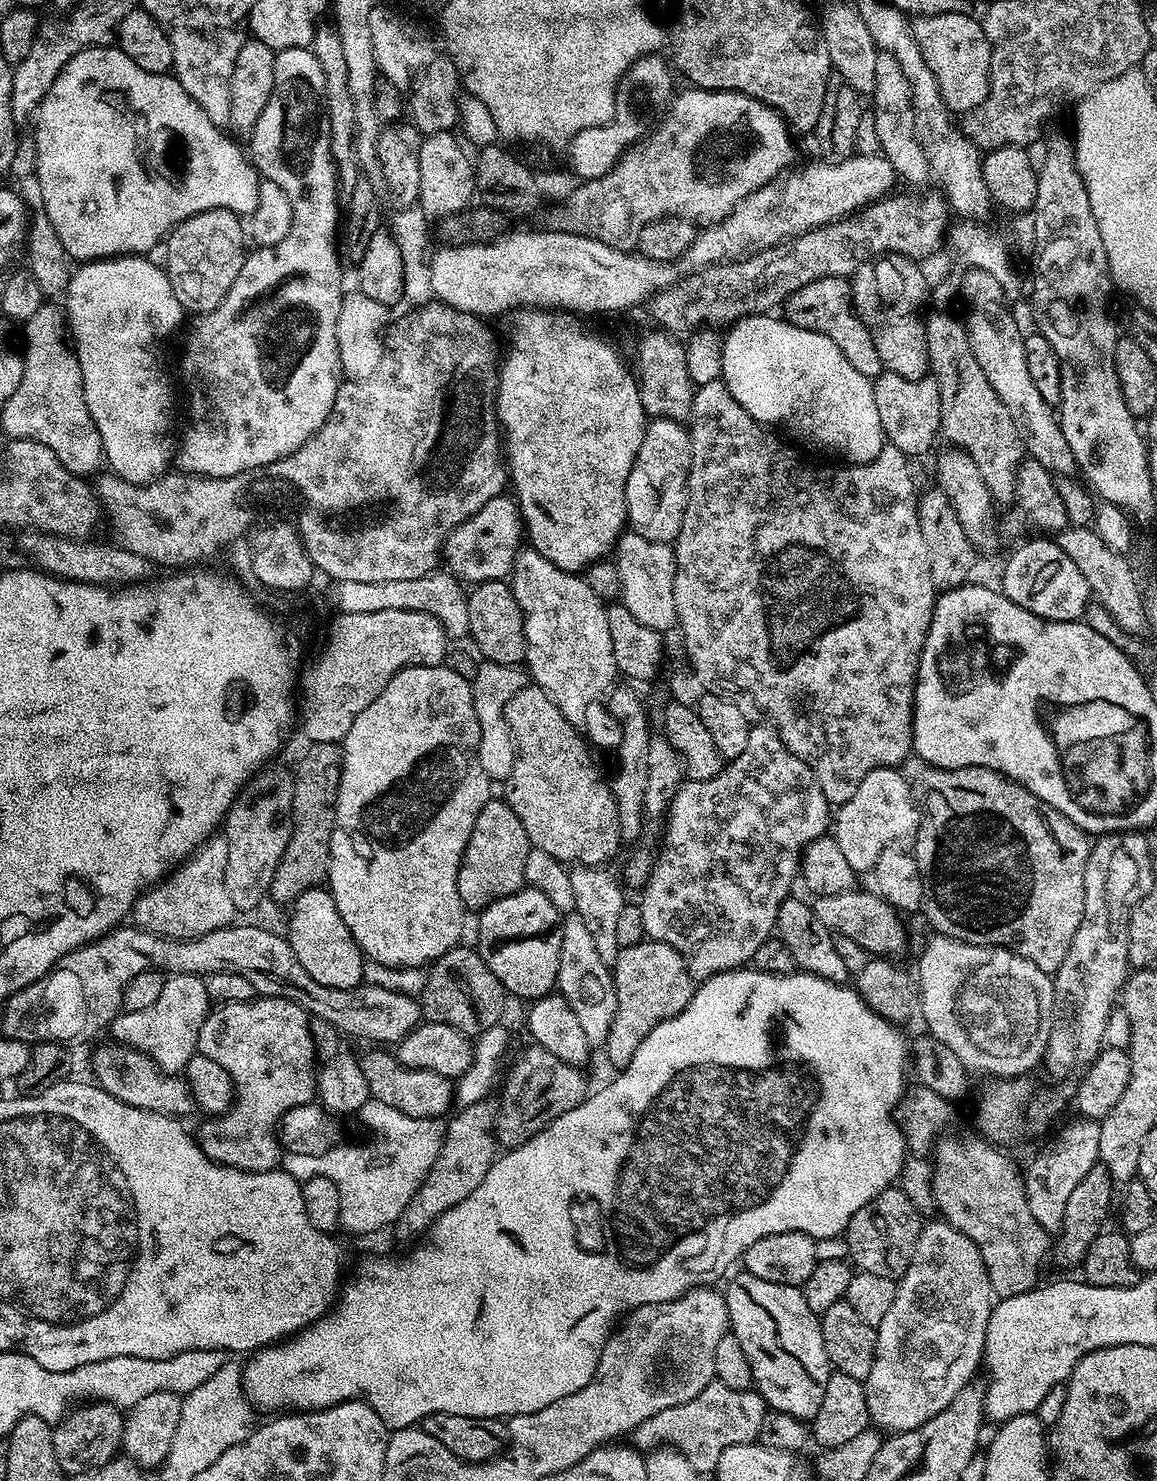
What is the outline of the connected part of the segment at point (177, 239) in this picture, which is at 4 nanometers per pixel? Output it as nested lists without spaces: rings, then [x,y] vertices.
[[[225,208],[194,214],[177,224],[166,237],[166,271],[178,302],[192,314],[213,312],[238,278],[246,255],[246,228],[241,217]]]

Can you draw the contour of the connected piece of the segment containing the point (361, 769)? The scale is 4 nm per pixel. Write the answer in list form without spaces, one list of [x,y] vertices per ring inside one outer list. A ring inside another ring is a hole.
[[[413,664],[411,668],[404,668],[394,674],[394,678],[386,682],[382,694],[378,694],[378,698],[374,698],[374,702],[370,702],[370,706],[366,706],[366,710],[362,710],[358,718],[354,718],[354,726],[350,726],[342,741],[344,757],[336,795],[336,825],[330,838],[326,887],[332,893],[338,906],[338,914],[342,914],[342,922],[346,922],[360,951],[371,963],[387,969],[399,969],[401,966],[405,969],[419,969],[421,966],[431,965],[439,956],[461,943],[460,935],[464,932],[466,909],[462,898],[458,898],[458,870],[464,857],[466,842],[474,830],[474,822],[478,819],[478,810],[482,810],[482,806],[486,806],[486,802],[493,795],[493,785],[486,770],[482,770],[482,762],[478,762],[476,757],[480,731],[478,714],[474,714],[474,698],[469,677],[448,667],[444,664]]]

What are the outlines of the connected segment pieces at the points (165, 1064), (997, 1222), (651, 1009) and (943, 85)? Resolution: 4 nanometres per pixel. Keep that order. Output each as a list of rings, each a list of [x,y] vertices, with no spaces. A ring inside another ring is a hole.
[[[169,975],[162,986],[162,995],[154,1001],[154,1006],[137,1012],[121,1011],[110,1025],[111,1039],[151,1056],[161,1073],[183,1073],[190,1058],[197,1055],[198,1034],[210,1011],[208,991],[204,982],[203,976]]]
[[[983,1138],[944,1139],[935,1141],[932,1165],[939,1215],[978,1246],[993,1297],[1005,1300],[1014,1294],[1026,1294],[1041,1279],[1040,1263],[1049,1255],[1050,1233],[1030,1214],[1021,1165],[1019,1168],[1010,1157],[1000,1153],[1003,1151],[999,1147]]]
[[[647,938],[634,946],[620,949],[611,970],[616,987],[616,1009],[602,1052],[608,1055],[613,1069],[622,1070],[630,1062],[630,1058],[634,1058],[638,1046],[642,1046],[646,1034],[650,1034],[654,1026],[686,1010],[694,991],[694,981],[690,970],[686,970],[682,954],[678,954],[674,946],[666,946],[666,942]]]
[[[935,11],[930,16],[918,16],[911,21],[912,36],[918,42],[926,66],[938,82],[944,105],[953,114],[973,112],[990,90],[990,54],[992,47],[979,19],[967,16],[967,11]]]

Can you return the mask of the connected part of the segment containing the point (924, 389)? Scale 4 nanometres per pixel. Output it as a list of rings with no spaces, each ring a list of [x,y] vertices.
[[[881,372],[872,380],[874,406],[878,409],[878,418],[882,421],[884,439],[893,444],[902,454],[909,458],[928,452],[940,432],[942,418],[942,394],[938,394],[938,382],[931,375],[920,380],[902,378],[902,374]]]

